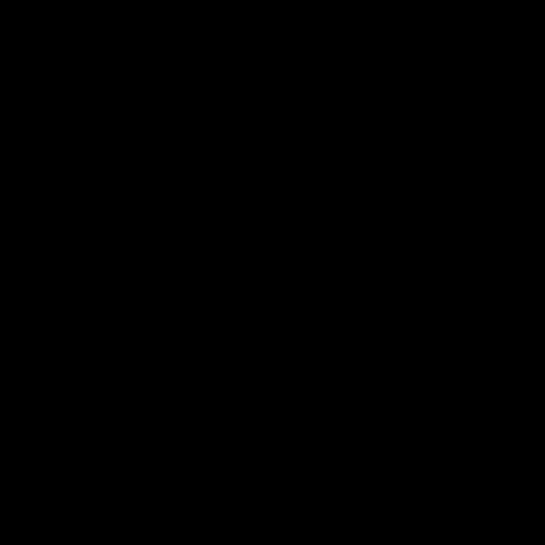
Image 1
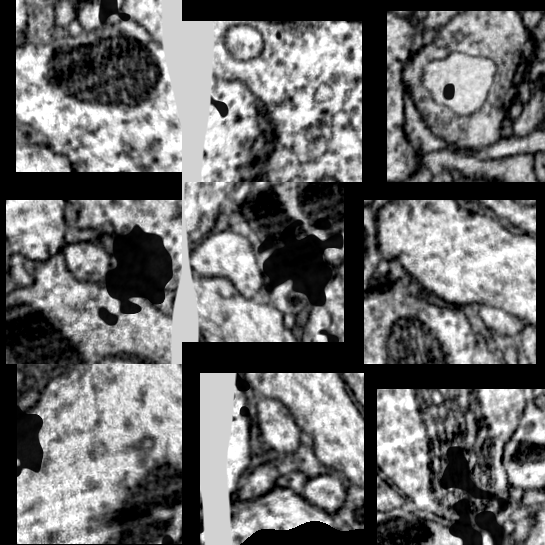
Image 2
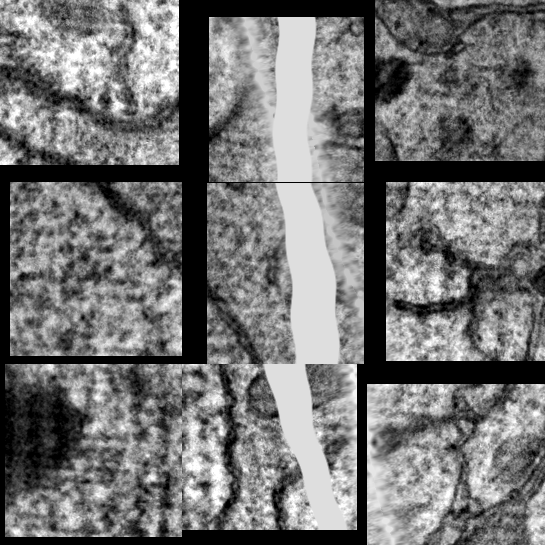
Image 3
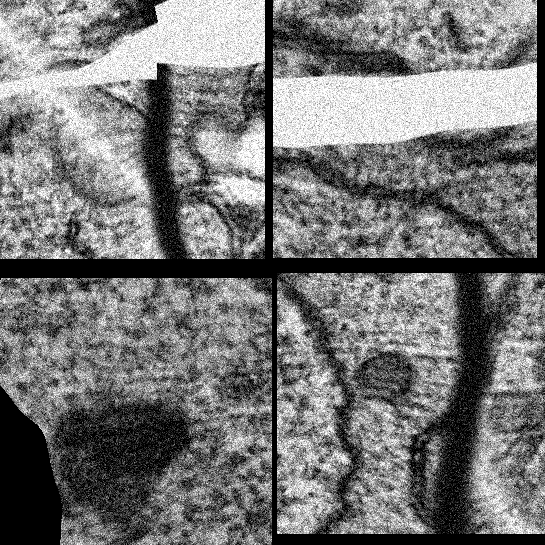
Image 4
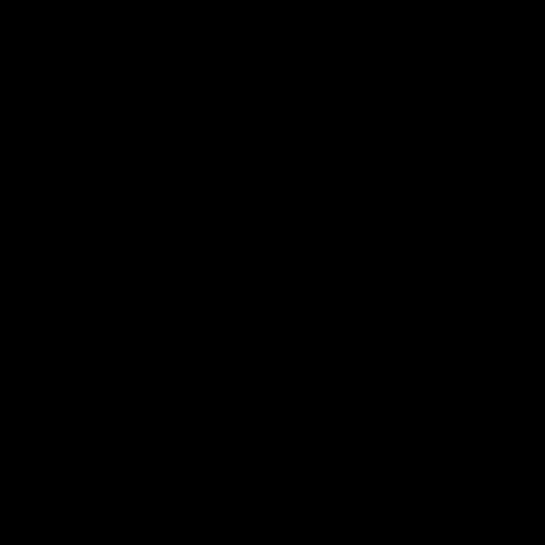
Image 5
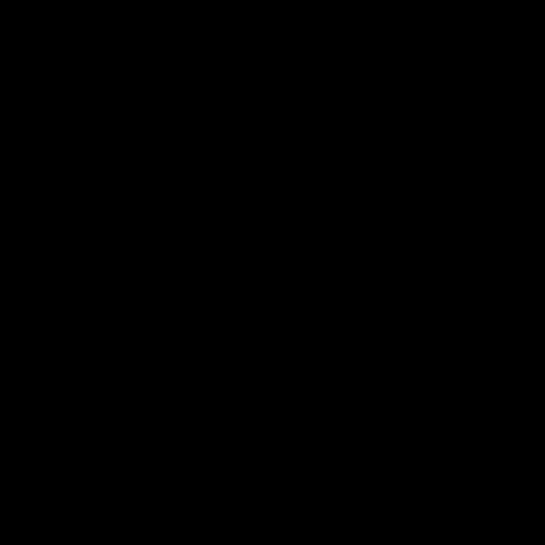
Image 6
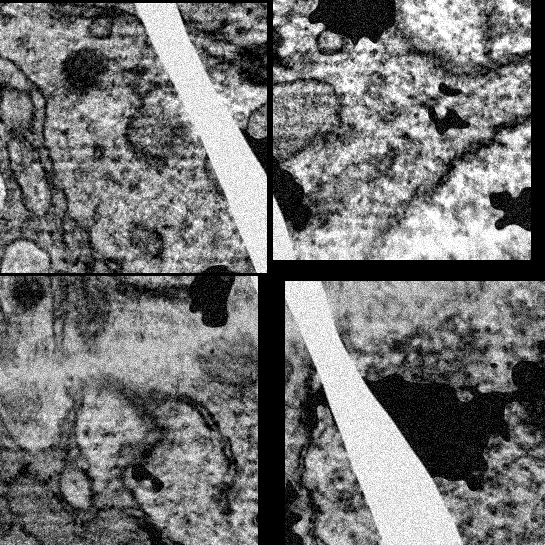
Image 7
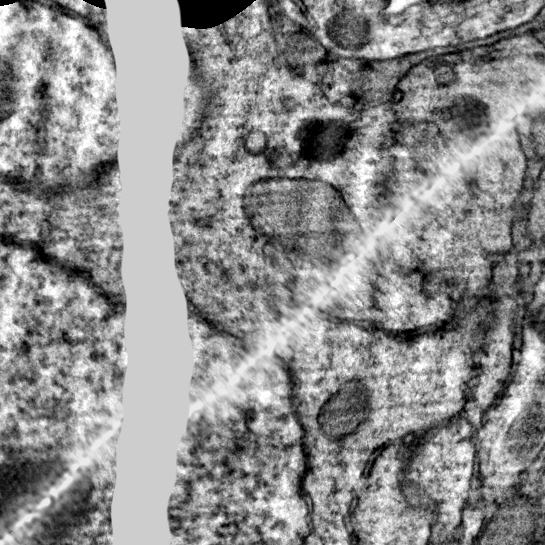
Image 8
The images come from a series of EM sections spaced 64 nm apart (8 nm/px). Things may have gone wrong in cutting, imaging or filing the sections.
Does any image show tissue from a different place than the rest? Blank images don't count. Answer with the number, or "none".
2

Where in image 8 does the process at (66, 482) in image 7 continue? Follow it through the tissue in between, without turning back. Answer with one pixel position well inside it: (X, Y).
(472, 523)

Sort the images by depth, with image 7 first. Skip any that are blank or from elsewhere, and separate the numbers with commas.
7, 8, 3, 4

